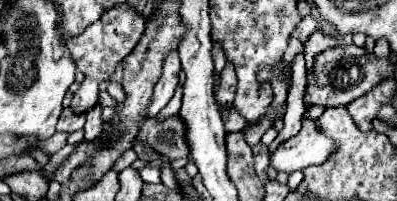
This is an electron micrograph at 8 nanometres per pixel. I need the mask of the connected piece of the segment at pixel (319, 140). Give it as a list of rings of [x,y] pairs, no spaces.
[[[307,118],[301,132],[283,142],[275,154],[271,154],[271,164],[277,168],[277,172],[285,170],[291,174],[295,170],[327,162],[333,152],[337,152],[335,140],[317,132],[313,120]]]

